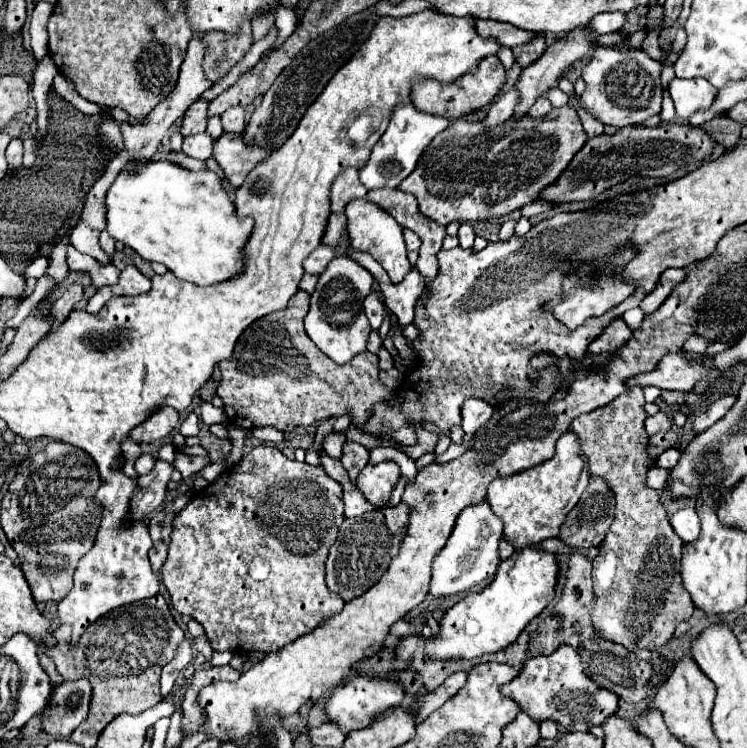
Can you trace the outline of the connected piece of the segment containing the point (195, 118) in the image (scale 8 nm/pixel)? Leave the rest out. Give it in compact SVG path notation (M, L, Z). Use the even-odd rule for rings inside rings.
M196 100L194 104L188 106L188 110L184 112L184 118L182 118L182 128L180 128L180 134L182 136L190 136L190 134L196 134L196 132L204 132L206 130L206 124L208 124L208 100Z

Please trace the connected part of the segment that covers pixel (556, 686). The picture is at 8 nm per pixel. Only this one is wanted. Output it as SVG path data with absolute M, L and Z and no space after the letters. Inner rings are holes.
M558 646L550 656L532 656L528 658L516 680L510 680L500 688L504 696L512 698L520 708L524 708L534 720L542 722L552 718L556 724L562 724L568 732L588 732L590 726L600 726L608 716L612 716L618 708L618 696L598 688L588 676L582 672L580 654L572 646Z

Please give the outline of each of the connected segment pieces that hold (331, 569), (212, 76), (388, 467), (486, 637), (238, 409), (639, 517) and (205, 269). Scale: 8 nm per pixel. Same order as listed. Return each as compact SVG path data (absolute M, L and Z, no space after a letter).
M400 502L394 508L386 506L376 512L366 512L358 518L344 518L338 538L332 544L326 560L326 584L330 592L340 594L344 600L352 600L372 588L376 580L380 580L380 576L386 572L388 562L396 556L408 530L410 514L412 510Z
M246 22L242 26L240 36L230 36L224 32L206 32L202 34L202 42L206 44L204 54L204 74L212 84L218 84L236 62L244 58L244 54L252 48L252 30Z
M380 462L368 464L358 476L358 490L366 496L370 504L384 504L388 502L396 482L400 480L400 468L396 462Z
M522 548L516 550L508 560L502 560L502 568L490 586L478 594L468 594L444 612L440 620L440 632L436 636L424 638L422 634L412 634L400 638L396 648L396 660L404 666L414 662L414 654L422 652L428 660L452 660L452 658L476 658L488 652L498 652L512 644L526 624L538 616L548 602L554 598L556 584L556 556Z
M298 290L296 296L288 302L284 310L272 312L254 324L250 324L236 348L230 360L220 362L218 368L222 372L222 380L218 386L218 396L224 400L224 412L228 416L230 424L236 424L240 428L258 428L258 426L272 426L284 434L290 434L298 428L306 428L314 424L316 420L326 420L330 416L342 416L346 412L352 414L352 424L364 424L370 416L370 408L376 402L392 400L394 394L386 386L378 382L378 356L372 352L358 354L348 364L338 366L334 364L312 340L306 336L304 330L304 316L310 306L310 294L304 290Z
M632 386L626 394L618 396L610 404L594 412L576 416L576 420L572 420L572 430L580 438L590 474L602 478L616 498L614 522L604 542L600 544L598 556L592 562L594 564L592 580L594 580L594 596L596 596L592 604L592 622L594 628L600 632L600 636L624 644L632 652L634 648L654 650L658 646L664 646L672 638L676 624L688 620L696 608L680 576L680 552L684 542L680 542L678 534L672 530L668 522L668 514L662 506L660 492L646 486L646 474L652 468L656 468L656 462L648 456L648 434L644 432L646 416L648 414L644 410L642 388Z
M134 158L118 174L106 194L106 230L114 240L124 242L144 260L160 262L178 278L198 286L210 286L242 272L242 248L252 232L252 226L252 218L238 222L234 202L222 186L222 178L208 168L194 172L166 160L142 162Z

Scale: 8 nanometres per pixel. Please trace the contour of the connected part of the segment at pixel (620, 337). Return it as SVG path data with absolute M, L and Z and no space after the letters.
M614 318L614 320L604 328L604 332L588 346L588 352L592 352L592 354L612 352L614 348L622 346L630 336L632 336L632 330L628 328L628 324L626 324L622 318Z

